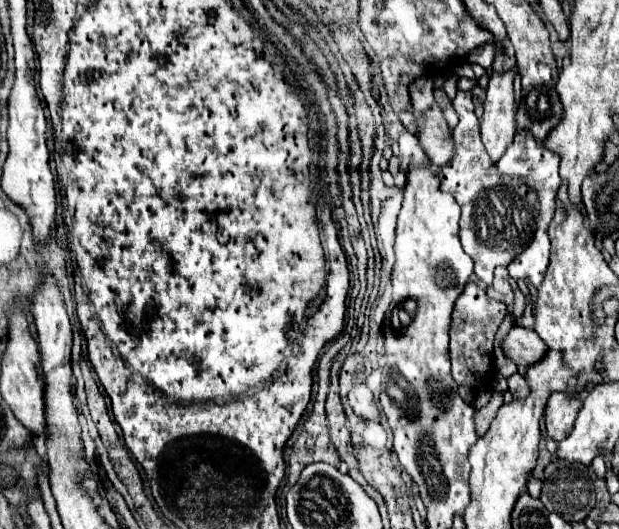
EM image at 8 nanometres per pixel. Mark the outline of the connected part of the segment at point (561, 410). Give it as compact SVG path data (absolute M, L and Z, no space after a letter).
M562 393L552 395L544 411L546 435L554 441L562 441L566 435L570 435L580 407L582 407L582 401L578 397L570 397Z

